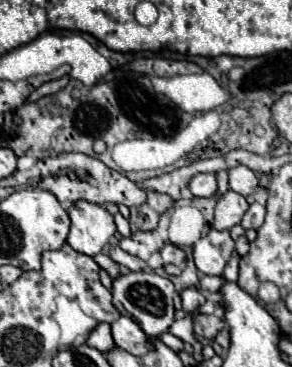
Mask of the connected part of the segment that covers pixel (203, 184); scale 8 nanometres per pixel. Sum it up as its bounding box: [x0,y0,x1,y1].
[189,174,217,198]

